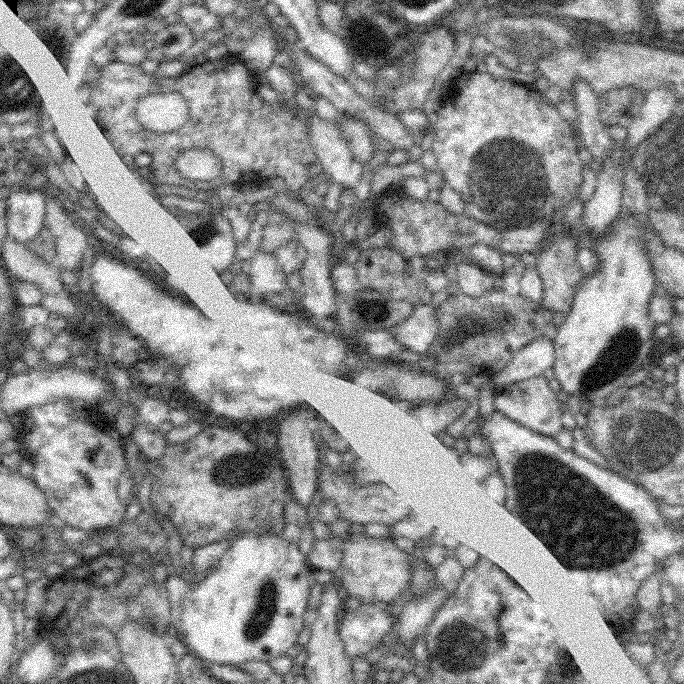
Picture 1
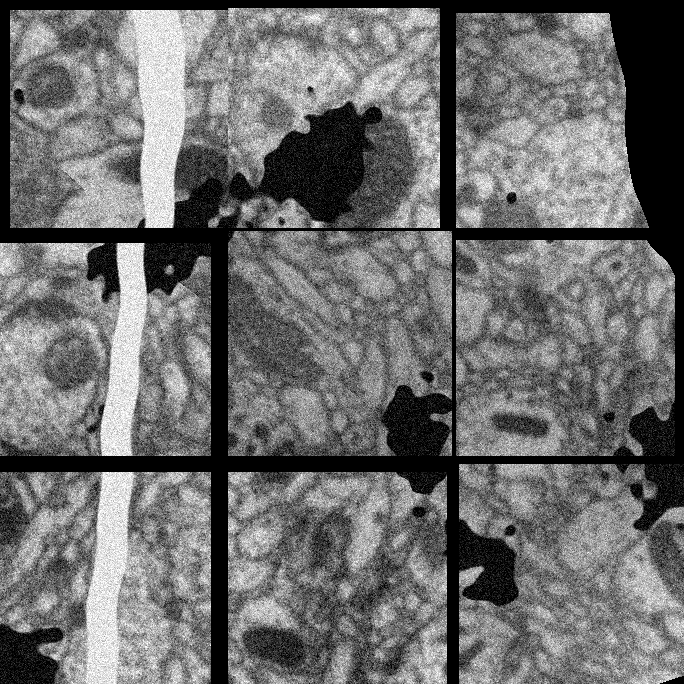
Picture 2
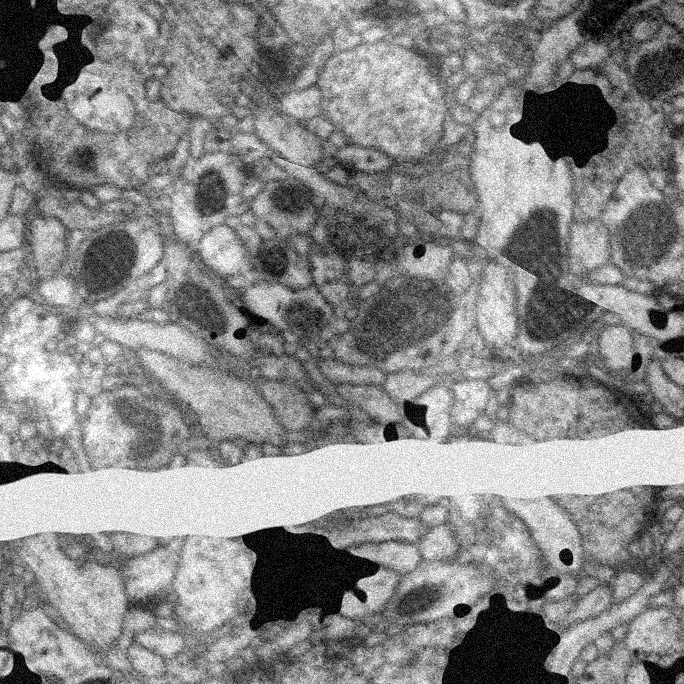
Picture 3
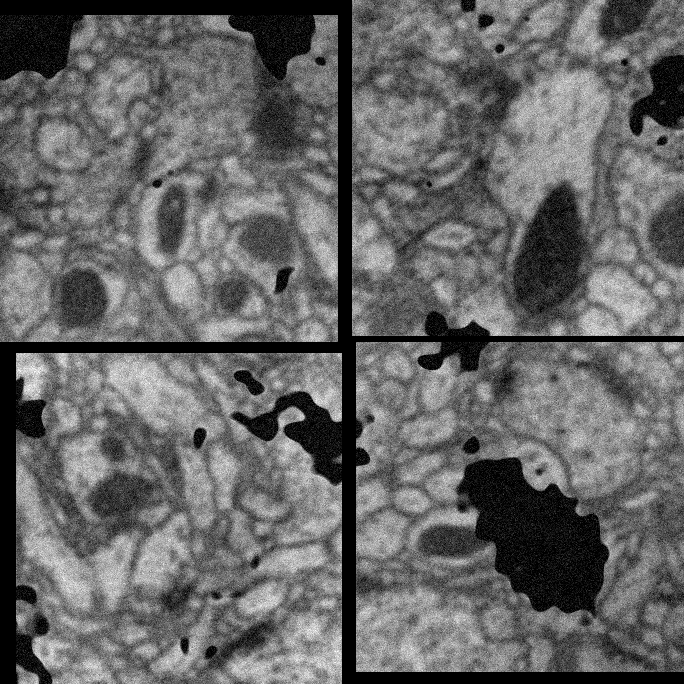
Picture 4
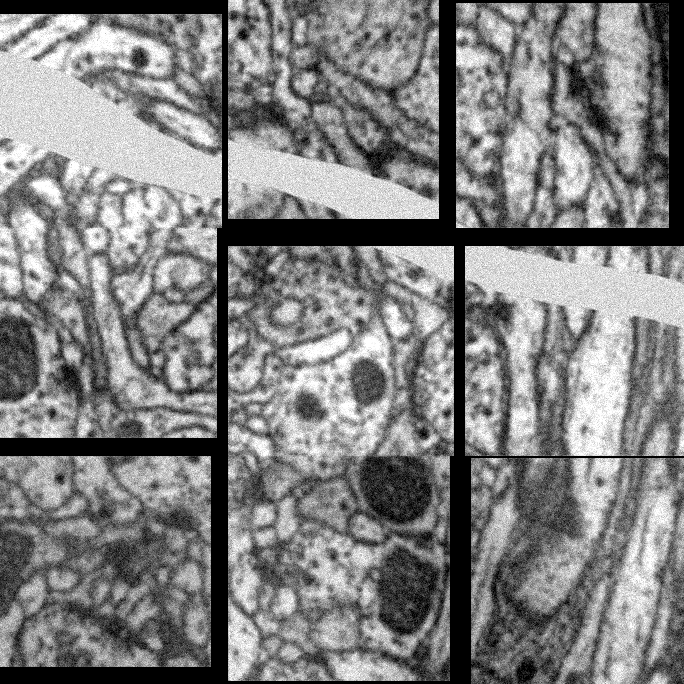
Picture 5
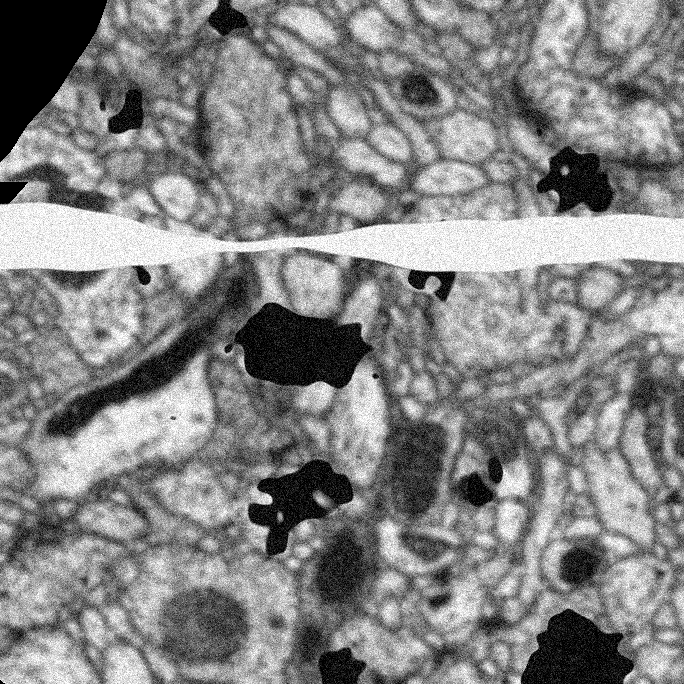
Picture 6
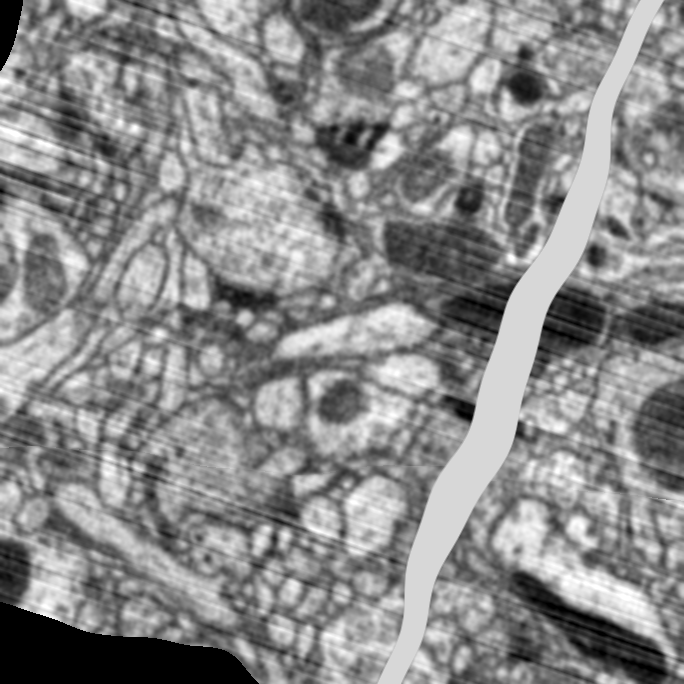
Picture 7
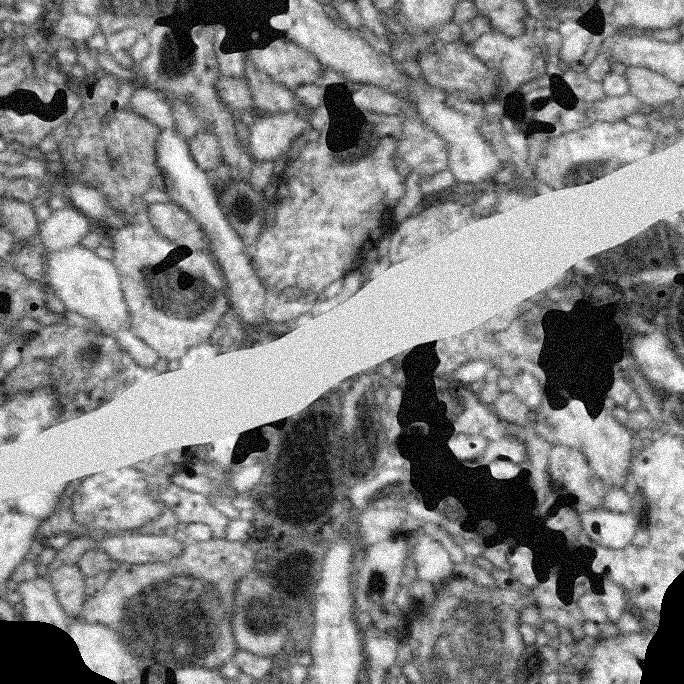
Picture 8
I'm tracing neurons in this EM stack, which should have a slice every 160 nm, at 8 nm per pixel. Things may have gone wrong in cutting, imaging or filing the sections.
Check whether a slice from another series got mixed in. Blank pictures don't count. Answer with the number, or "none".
5

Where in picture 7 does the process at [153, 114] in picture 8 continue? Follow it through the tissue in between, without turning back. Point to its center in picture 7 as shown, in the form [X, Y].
[173, 388]

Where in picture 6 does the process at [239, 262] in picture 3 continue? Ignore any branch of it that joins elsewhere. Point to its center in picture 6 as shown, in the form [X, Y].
[513, 520]

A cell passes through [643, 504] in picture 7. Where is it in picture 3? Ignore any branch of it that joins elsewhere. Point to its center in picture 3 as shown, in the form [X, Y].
[549, 7]

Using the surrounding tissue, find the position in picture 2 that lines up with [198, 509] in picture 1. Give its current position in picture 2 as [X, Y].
[469, 510]

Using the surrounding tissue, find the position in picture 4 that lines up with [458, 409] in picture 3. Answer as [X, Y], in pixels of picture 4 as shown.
[458, 405]

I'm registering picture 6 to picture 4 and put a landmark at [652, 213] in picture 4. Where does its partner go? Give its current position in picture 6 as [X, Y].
[104, 291]

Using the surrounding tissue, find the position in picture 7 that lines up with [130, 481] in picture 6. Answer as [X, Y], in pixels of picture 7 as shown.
[602, 549]

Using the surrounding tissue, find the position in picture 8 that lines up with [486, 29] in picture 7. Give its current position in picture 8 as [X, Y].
[577, 439]

